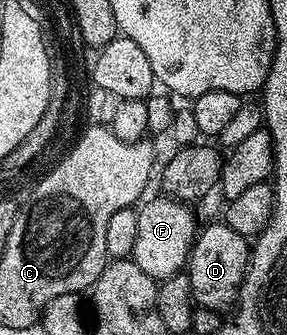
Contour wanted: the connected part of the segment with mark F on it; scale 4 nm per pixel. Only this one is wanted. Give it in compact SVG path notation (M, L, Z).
M175 198L163 199L139 205L136 213L138 238L134 242L134 250L131 254L131 259L135 260L136 265L146 270L146 274L150 274L157 282L169 280L170 277L181 275L185 271L198 231L196 216L189 205Z

